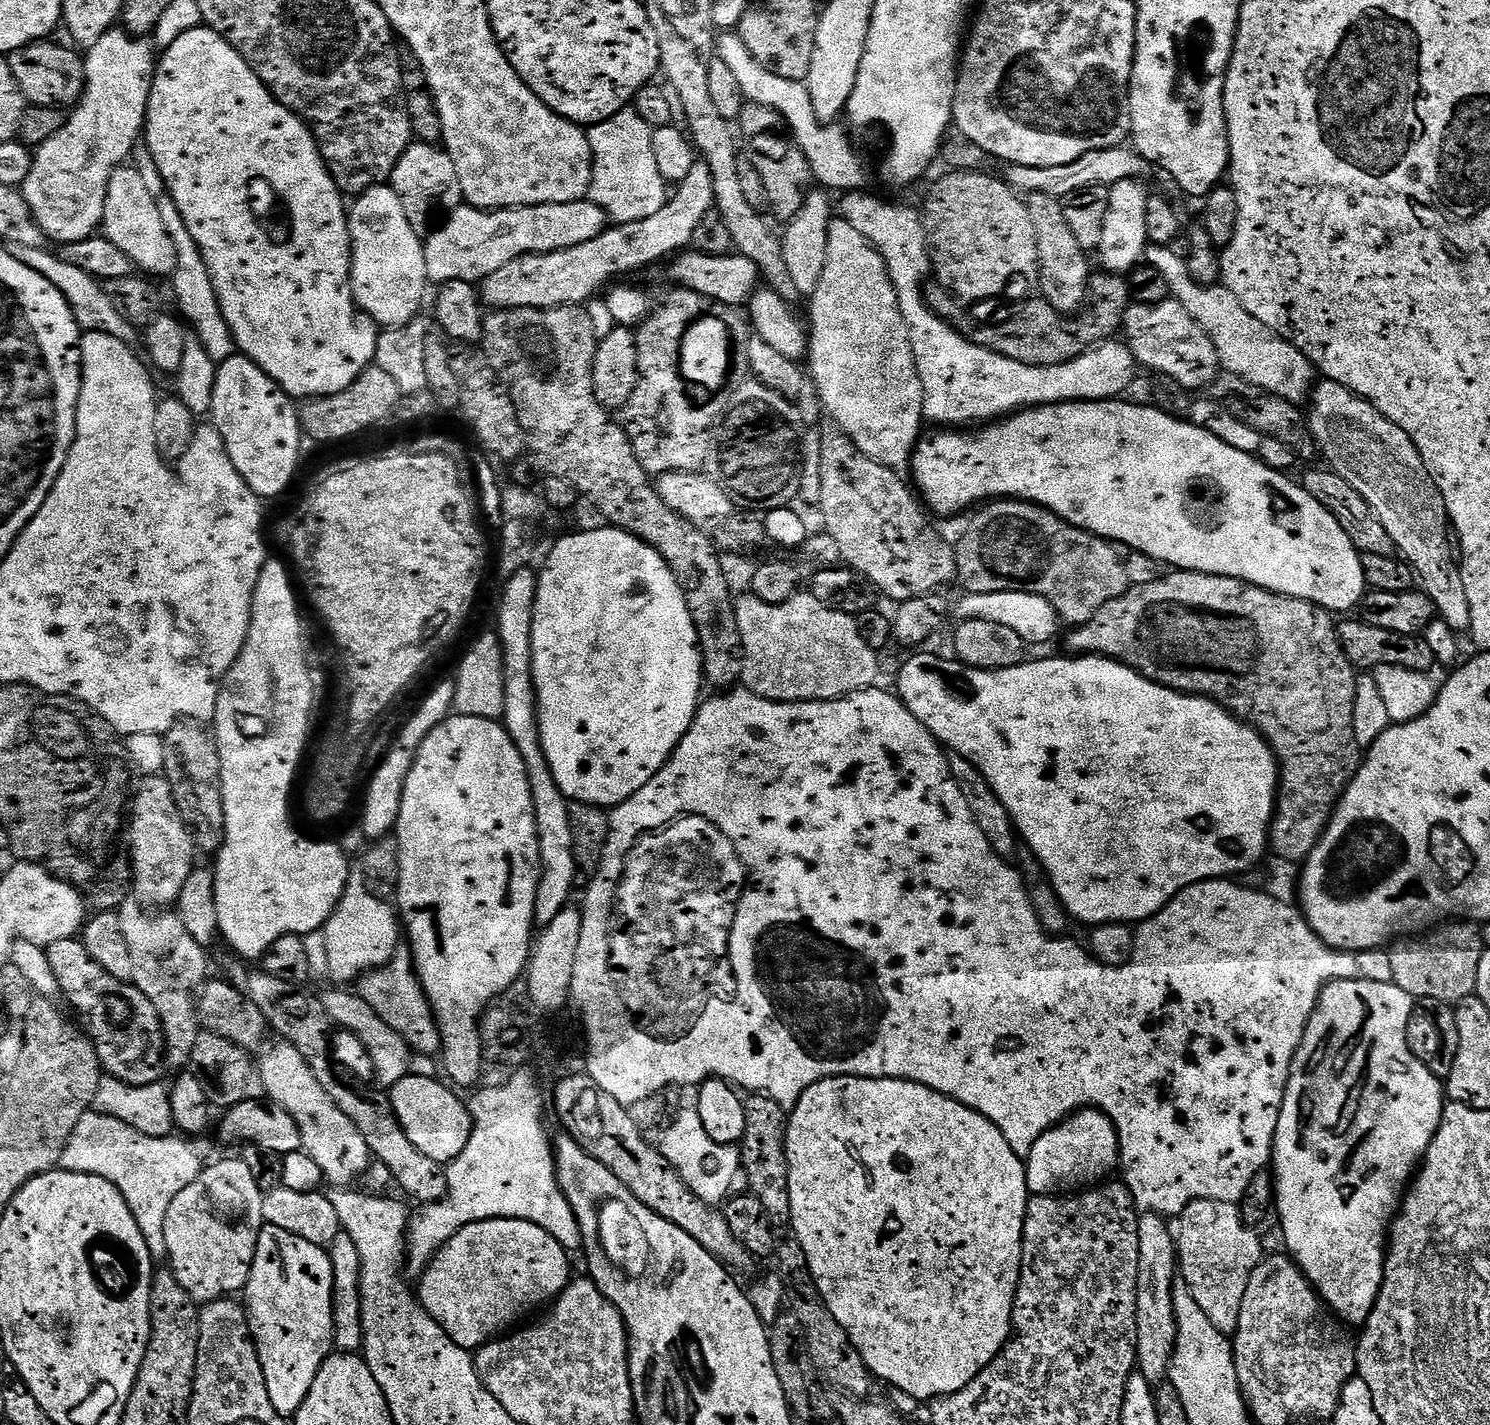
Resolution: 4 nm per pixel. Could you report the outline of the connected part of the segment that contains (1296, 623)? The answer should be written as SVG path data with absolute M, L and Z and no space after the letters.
M1172 570L1160 580L1149 582L1146 586L1129 586L1121 596L1114 598L1114 602L1106 602L1090 622L1073 627L1068 636L1067 651L1072 654L1095 654L1106 656L1109 660L1117 660L1127 668L1140 672L1147 680L1161 684L1163 688L1172 688L1176 692L1186 692L1189 696L1206 696L1223 708L1236 719L1246 725L1251 725L1264 737L1276 755L1276 762L1280 769L1280 782L1276 798L1276 812L1272 816L1272 830L1270 833L1270 848L1275 856L1299 865L1318 846L1322 834L1332 821L1332 814L1339 804L1349 780L1353 780L1356 771L1362 763L1362 749L1354 738L1354 690L1356 689L1357 669L1346 658L1340 645L1340 634L1337 621L1333 613L1327 612L1316 604L1311 604L1298 598L1283 596L1253 584L1245 584L1243 580L1235 580L1229 576L1215 576L1205 572L1185 572Z

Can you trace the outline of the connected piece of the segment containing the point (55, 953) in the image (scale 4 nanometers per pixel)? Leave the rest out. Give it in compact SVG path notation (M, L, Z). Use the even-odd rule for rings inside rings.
M62 938L62 942L47 944L46 951L50 958L50 967L54 969L54 978L58 978L60 996L68 999L72 1003L73 1010L80 1015L79 1023L88 1039L96 1046L101 1069L109 1077L132 1087L161 1083L160 1075L166 1072L165 1065L162 1063L164 1031L162 1022L158 1018L158 1010L154 1010L154 1002L150 1002L150 998L146 998L146 994L142 994L142 990L138 990L135 984L119 980L98 962L94 962L94 958L86 950L83 939Z

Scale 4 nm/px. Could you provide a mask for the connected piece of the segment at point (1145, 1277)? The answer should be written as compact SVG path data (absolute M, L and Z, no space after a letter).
M1146 1212L1140 1216L1140 1225L1138 1226L1138 1294L1136 1295L1136 1363L1138 1365L1138 1371L1150 1381L1154 1386L1159 1385L1161 1382L1168 1380L1168 1370L1172 1366L1172 1354L1176 1351L1176 1311L1174 1310L1174 1294L1172 1293L1176 1287L1178 1287L1178 1261L1176 1259L1176 1237L1174 1235L1173 1229L1170 1227L1168 1229L1169 1221L1165 1217L1157 1216L1154 1212Z

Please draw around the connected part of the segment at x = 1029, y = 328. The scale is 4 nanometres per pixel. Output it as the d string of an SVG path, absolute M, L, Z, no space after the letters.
M1097 271L1092 279L1088 281L1088 299L1086 307L1079 314L1068 315L1062 314L1058 310L1054 310L1054 306L1050 306L1043 298L1032 298L1023 305L1024 308L1017 316L1009 318L1005 324L1000 324L995 328L992 324L983 324L980 320L975 320L970 313L967 312L965 305L960 297L953 296L948 289L935 282L928 282L924 285L924 300L928 303L928 308L938 318L942 318L951 328L961 332L962 335L972 344L982 346L986 350L990 350L994 354L1002 354L1006 358L1010 358L1014 362L1022 362L1026 366L1058 366L1062 362L1070 362L1074 358L1078 358L1082 354L1086 354L1092 348L1097 348L1099 344L1107 344L1113 339L1112 336L1121 331L1124 323L1124 316L1129 310L1130 301L1133 299L1132 290L1129 281L1123 275L1115 272Z

